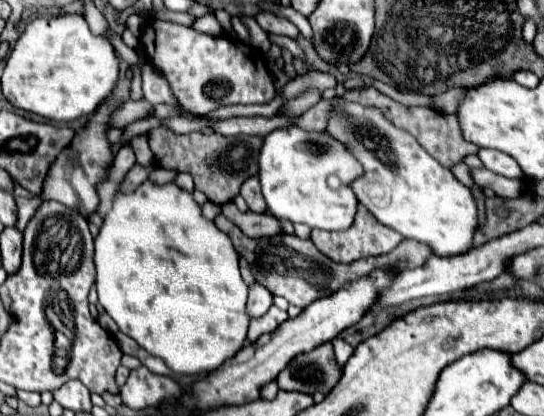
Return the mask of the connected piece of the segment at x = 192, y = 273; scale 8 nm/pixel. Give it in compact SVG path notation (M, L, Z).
M144 181L138 185L132 193L116 193L112 209L106 213L104 223L100 227L98 237L94 239L94 265L96 265L96 291L98 291L98 301L106 309L106 313L116 321L118 329L132 339L138 341L140 347L146 351L154 353L156 357L162 357L166 365L176 371L176 373L202 373L202 371L214 371L222 361L234 357L234 353L240 351L246 331L248 331L248 317L246 317L246 297L248 297L248 285L240 277L240 263L238 263L238 253L234 251L230 237L220 231L214 221L206 219L202 215L200 205L194 201L192 193L184 191L178 187L174 181L172 183L154 183L154 181Z

